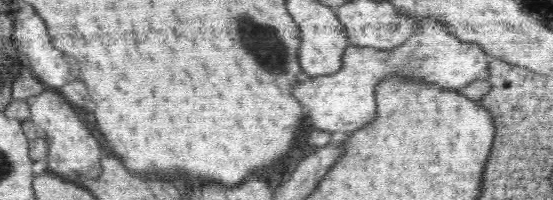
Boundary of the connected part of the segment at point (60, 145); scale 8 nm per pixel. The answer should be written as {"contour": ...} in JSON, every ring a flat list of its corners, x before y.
{"contour":[[45,90,25,100,31,110,30,120,45,130,49,145,48,172,73,182,75,174,86,178,98,178,101,173,101,158,104,149,86,124,78,118,74,106,60,94]]}

